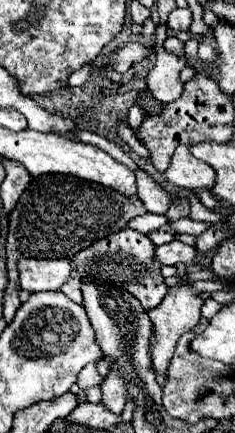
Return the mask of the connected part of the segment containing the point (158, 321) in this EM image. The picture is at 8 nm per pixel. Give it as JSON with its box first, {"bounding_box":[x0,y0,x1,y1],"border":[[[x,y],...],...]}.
{"bounding_box":[147,280,203,376],"border":[[[187,280],[183,284],[171,286],[169,292],[167,292],[167,298],[159,306],[155,306],[153,310],[147,312],[149,318],[151,318],[151,322],[153,322],[153,330],[155,330],[155,336],[151,340],[151,360],[153,360],[155,372],[159,376],[165,376],[169,360],[173,358],[173,350],[175,350],[177,340],[199,322],[199,318],[201,318],[201,306],[203,306],[203,298],[199,296],[197,290],[191,288],[191,280]]]}

